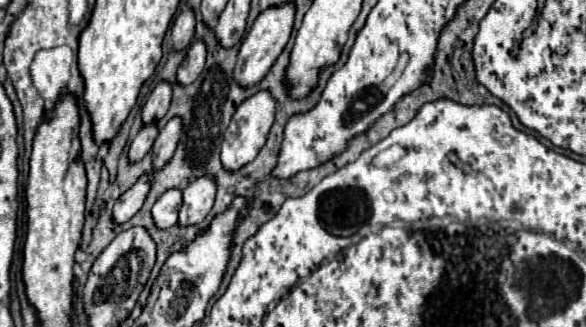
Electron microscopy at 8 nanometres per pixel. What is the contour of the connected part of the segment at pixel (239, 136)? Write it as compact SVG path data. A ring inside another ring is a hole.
M258 92L252 98L244 100L244 104L240 104L236 114L232 116L232 122L224 134L220 154L222 166L228 172L238 172L238 168L250 164L250 160L254 160L254 156L258 156L260 148L266 144L266 136L270 132L272 122L274 122L274 98L270 96L270 92Z

